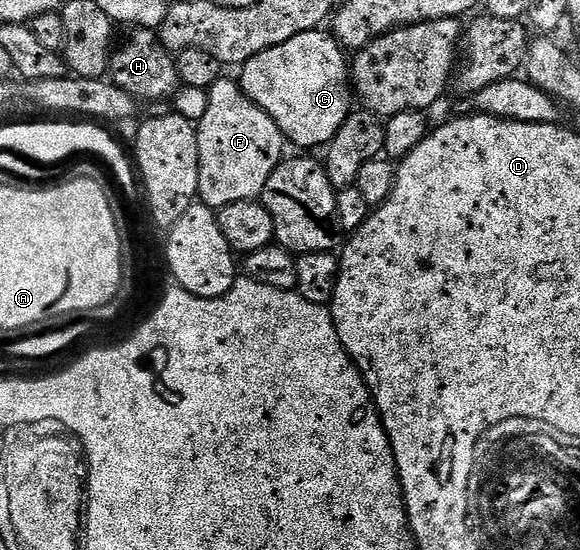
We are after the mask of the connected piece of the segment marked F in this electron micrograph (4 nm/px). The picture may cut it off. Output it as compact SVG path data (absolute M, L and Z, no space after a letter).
M218 79L209 86L207 96L210 101L205 105L205 114L201 121L196 122L197 142L199 143L199 187L197 197L200 204L208 205L210 209L218 211L236 201L251 201L260 198L265 189L267 179L282 164L281 152L287 146L287 138L280 127L271 119L271 115L264 113L261 108L246 97L245 92L236 80L225 81Z

